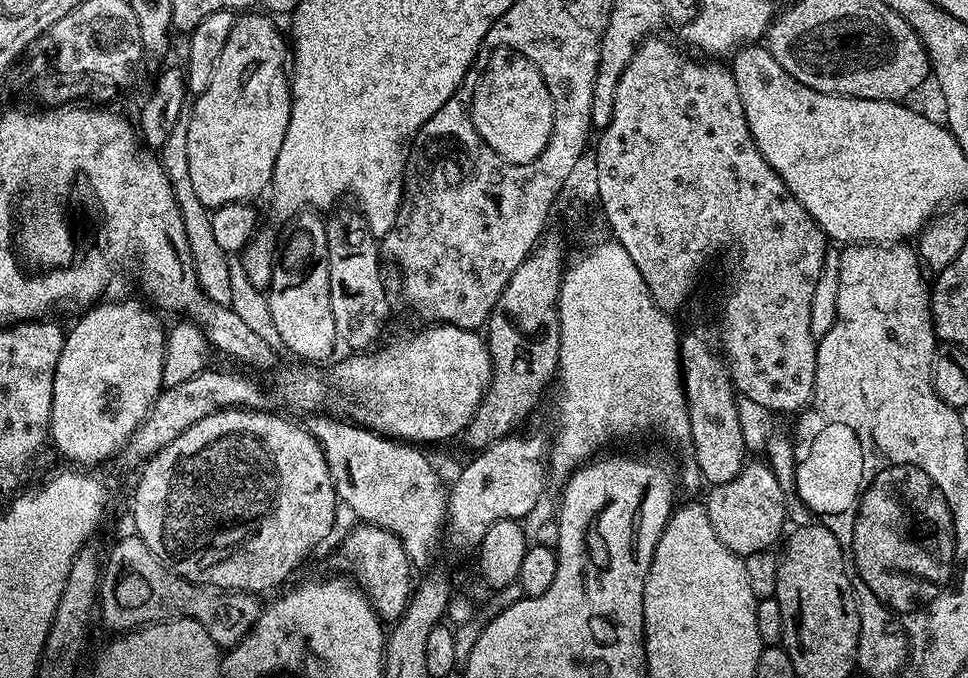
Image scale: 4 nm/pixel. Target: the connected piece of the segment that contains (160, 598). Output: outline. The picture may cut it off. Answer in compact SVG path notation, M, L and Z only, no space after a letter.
M135 534L124 536L102 560L98 620L112 634L127 634L137 628L166 620L197 620L221 649L233 648L252 629L260 615L261 605L250 592L234 592L209 584L195 584L170 570Z

